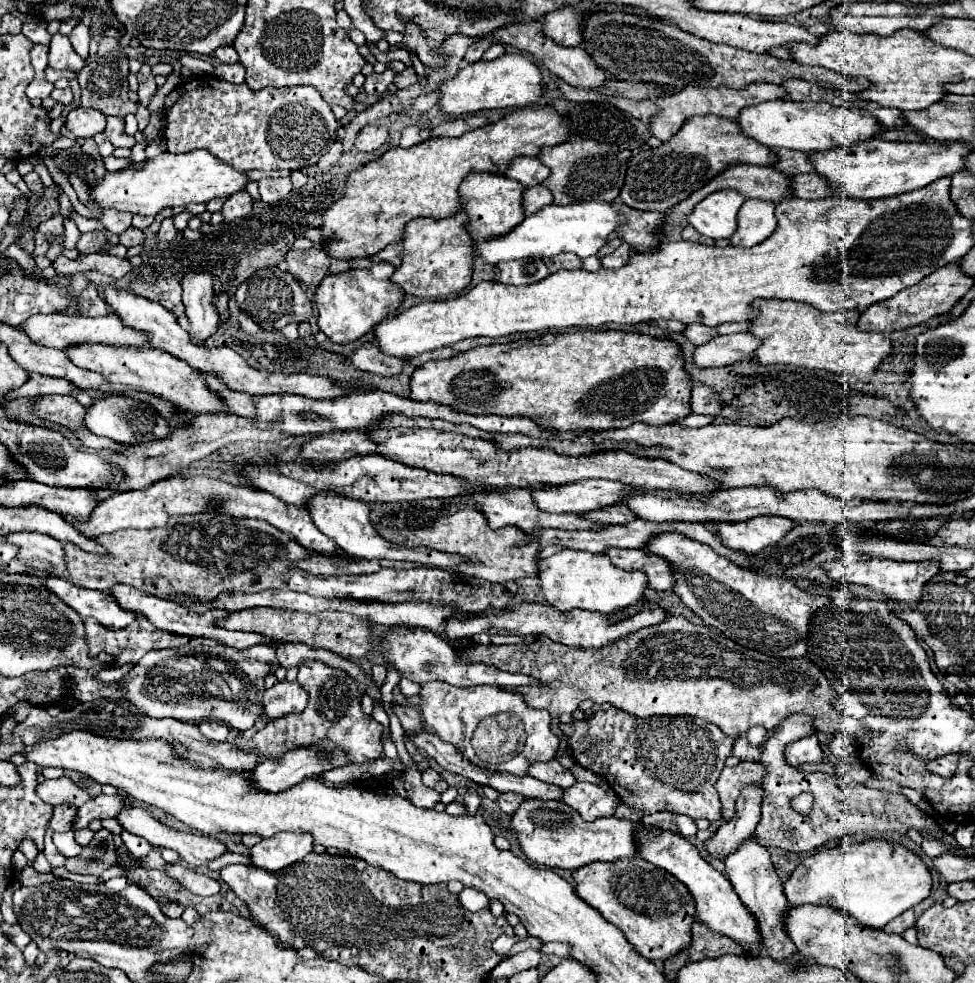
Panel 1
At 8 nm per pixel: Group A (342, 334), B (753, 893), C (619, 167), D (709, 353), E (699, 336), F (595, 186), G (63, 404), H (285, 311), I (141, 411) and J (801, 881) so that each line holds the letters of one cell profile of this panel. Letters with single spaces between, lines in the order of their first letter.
A
B
C F
D
E
G
H
I
J

